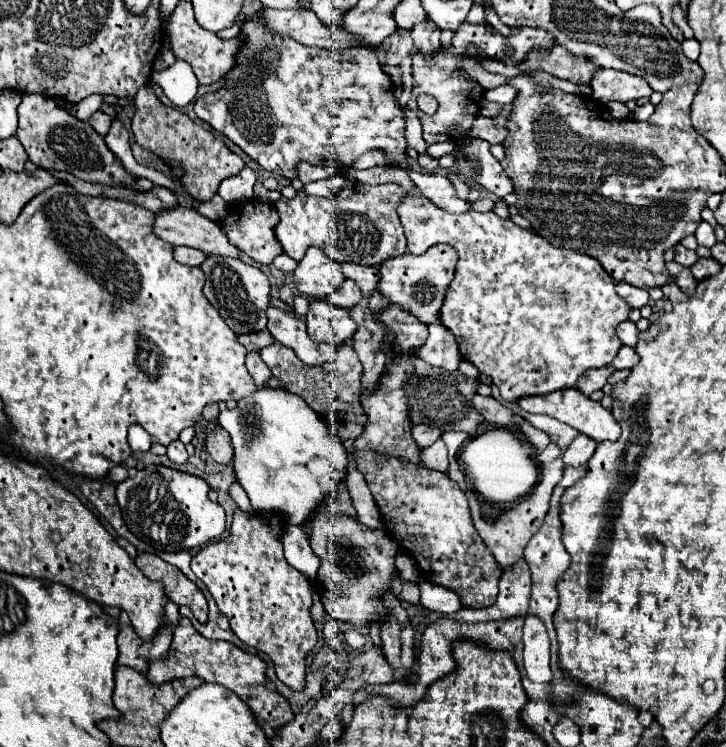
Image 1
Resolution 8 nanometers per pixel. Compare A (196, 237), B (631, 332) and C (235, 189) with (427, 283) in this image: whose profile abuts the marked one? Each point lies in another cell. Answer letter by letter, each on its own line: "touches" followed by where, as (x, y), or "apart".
A: apart
B: apart
C: apart

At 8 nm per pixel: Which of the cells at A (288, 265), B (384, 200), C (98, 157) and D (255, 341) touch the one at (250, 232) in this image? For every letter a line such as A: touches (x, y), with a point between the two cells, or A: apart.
A: touches (276, 256)
B: touches (275, 227)
C: apart
D: apart

